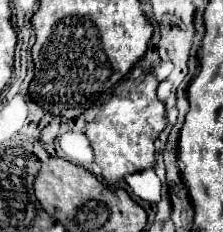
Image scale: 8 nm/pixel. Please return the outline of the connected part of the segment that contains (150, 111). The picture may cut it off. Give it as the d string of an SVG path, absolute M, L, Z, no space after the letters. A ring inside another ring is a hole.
M141 74L135 80L123 80L113 88L109 102L101 104L95 120L87 124L85 134L91 140L95 162L103 170L105 182L123 180L127 174L141 172L155 164L153 142L167 126L165 106L157 98L157 78L153 74Z

